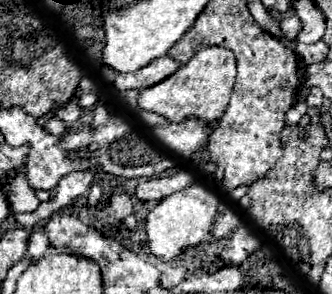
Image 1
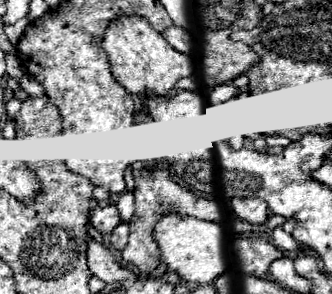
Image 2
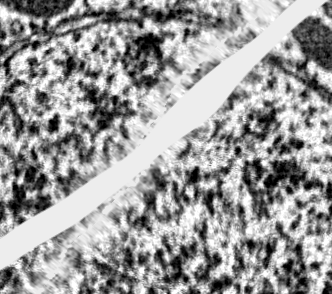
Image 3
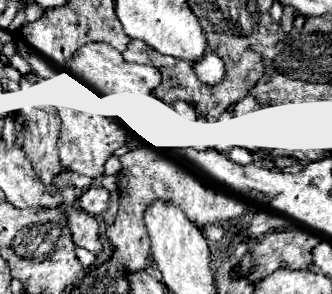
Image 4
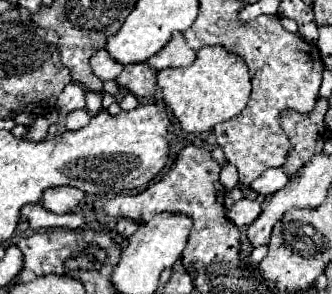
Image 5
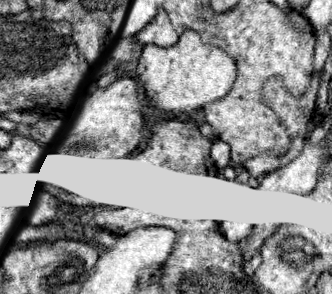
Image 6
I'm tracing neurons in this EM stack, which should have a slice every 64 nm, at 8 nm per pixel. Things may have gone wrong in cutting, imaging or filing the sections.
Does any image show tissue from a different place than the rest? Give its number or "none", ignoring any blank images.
3

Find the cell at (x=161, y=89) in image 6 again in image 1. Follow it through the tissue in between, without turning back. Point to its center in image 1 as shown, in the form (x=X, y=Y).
(x=201, y=89)

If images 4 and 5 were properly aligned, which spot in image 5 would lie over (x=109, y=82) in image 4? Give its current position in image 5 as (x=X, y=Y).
(x=211, y=88)

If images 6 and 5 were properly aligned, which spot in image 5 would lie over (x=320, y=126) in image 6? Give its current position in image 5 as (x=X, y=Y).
(x=329, y=142)

